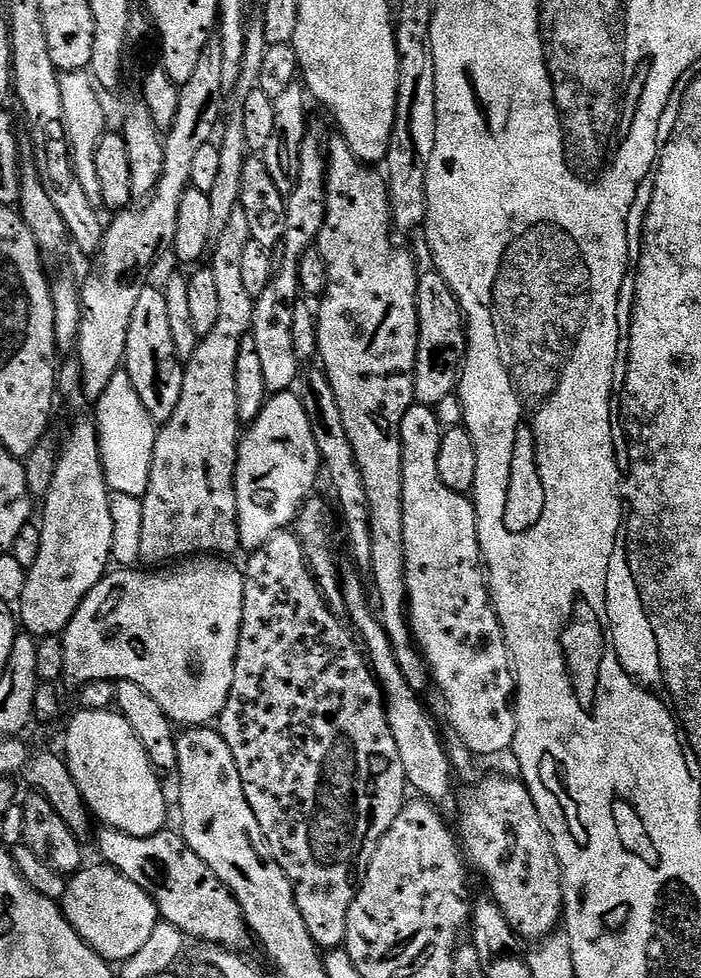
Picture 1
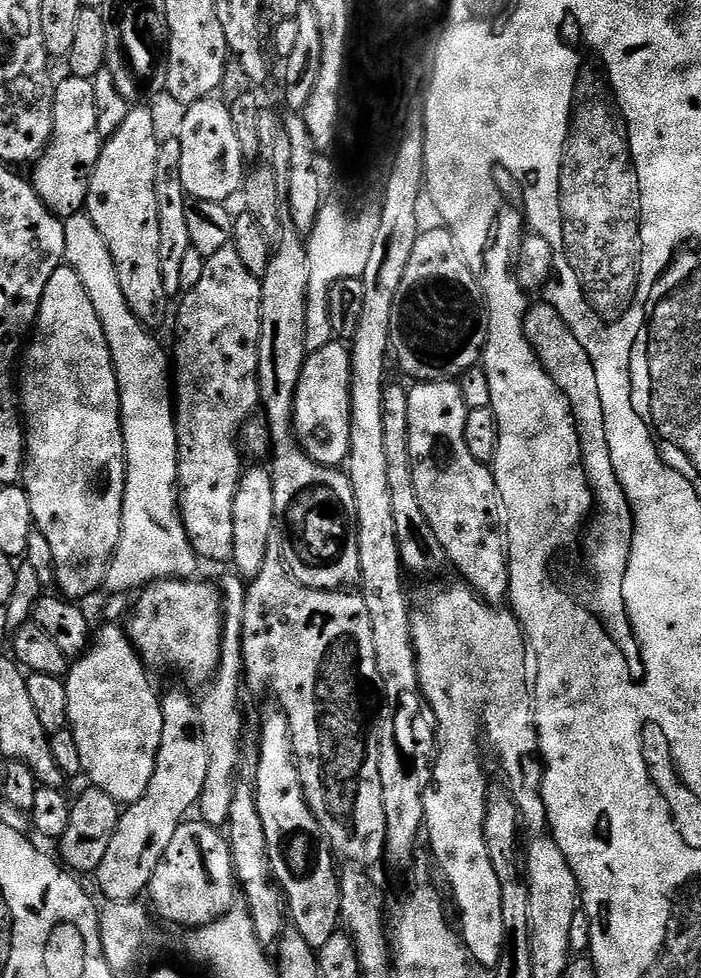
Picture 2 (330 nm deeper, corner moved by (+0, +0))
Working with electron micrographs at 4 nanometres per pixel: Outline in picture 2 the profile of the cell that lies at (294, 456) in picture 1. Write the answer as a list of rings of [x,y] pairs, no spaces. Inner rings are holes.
[[[333,342],[322,350],[308,352],[294,402],[296,439],[304,453],[319,464],[340,466],[350,450],[351,351],[343,343]]]

